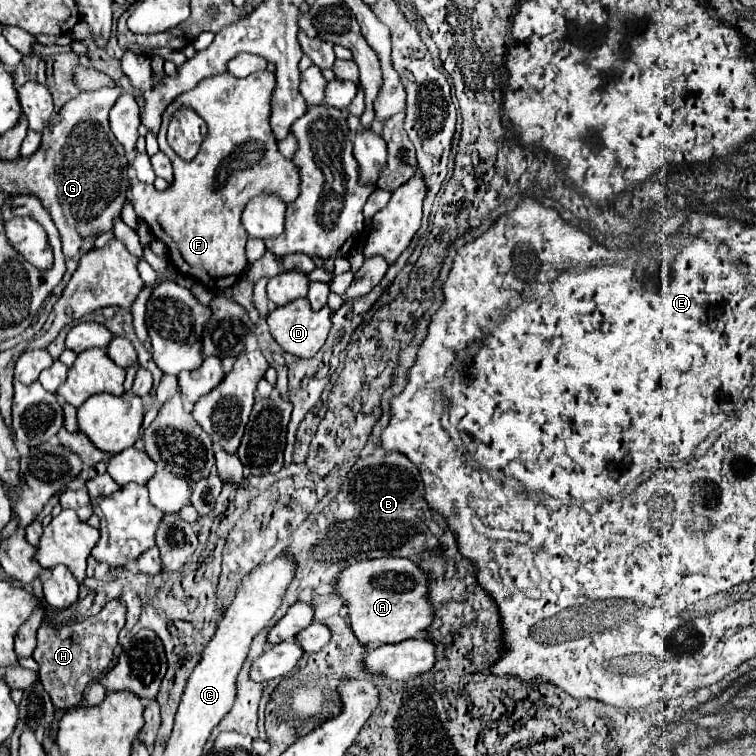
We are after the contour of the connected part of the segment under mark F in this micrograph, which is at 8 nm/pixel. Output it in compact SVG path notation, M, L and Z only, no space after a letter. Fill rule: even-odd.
M267 70L249 74L247 78L235 78L235 76L229 76L229 72L223 72L223 74L201 80L197 88L177 96L177 100L173 100L173 104L169 104L169 108L163 112L163 124L159 130L159 148L173 162L175 178L163 192L157 192L153 184L141 182L131 188L131 194L133 194L131 204L137 216L145 220L153 236L167 246L169 260L175 266L177 274L193 278L213 292L231 288L249 266L245 251L247 232L241 224L241 212L245 204L261 192L275 192L285 202L293 202L299 194L299 172L291 160L287 160L285 156L277 152L277 140L273 132L269 130L269 108L271 108L269 102L271 102L273 88L275 88L275 74ZM181 106L195 108L195 112L201 114L201 118L207 122L207 128L209 128L203 148L199 150L193 162L181 160L169 148L167 138L165 138L171 114Z

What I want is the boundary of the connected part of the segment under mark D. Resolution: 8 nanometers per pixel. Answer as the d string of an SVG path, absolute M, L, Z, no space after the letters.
M297 298L293 302L269 312L267 324L269 324L271 336L287 354L293 354L299 358L311 358L327 340L327 334L331 328L331 310L329 310L329 306L325 306L319 312L313 312L307 298Z

